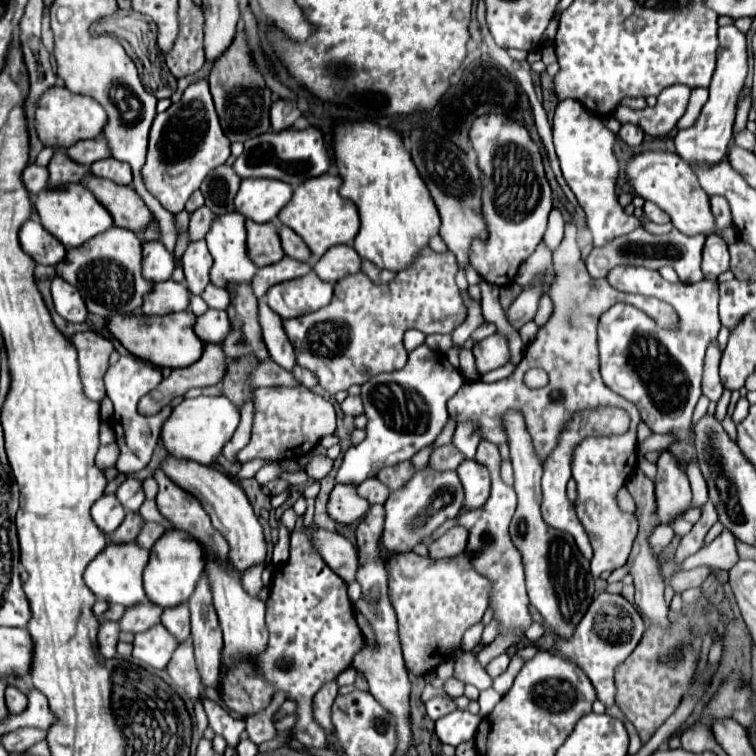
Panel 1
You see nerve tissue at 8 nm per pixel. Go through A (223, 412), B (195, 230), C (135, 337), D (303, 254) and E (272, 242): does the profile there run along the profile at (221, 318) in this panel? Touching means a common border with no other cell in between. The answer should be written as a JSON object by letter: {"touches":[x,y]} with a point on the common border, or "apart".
{"A":"apart","B":"apart","C":{"touches":[196,333]},"D":"apart","E":"apart"}

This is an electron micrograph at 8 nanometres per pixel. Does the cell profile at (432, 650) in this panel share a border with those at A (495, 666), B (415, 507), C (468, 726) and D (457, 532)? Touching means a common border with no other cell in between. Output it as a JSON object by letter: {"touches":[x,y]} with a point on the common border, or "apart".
{"A":"apart","B":{"touches":[400,552]},"C":"apart","D":{"touches":[445,557]}}

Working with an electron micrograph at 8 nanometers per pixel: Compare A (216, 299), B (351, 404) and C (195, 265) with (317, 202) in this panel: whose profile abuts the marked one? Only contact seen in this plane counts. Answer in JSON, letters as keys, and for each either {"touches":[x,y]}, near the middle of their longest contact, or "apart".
{"A":"apart","B":"apart","C":"apart"}

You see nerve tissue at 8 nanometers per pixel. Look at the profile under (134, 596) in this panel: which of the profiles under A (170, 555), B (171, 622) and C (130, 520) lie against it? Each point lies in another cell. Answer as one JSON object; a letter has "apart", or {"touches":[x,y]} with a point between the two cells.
{"A":{"touches":[142,577]},"B":"apart","C":{"touches":[121,543]}}

